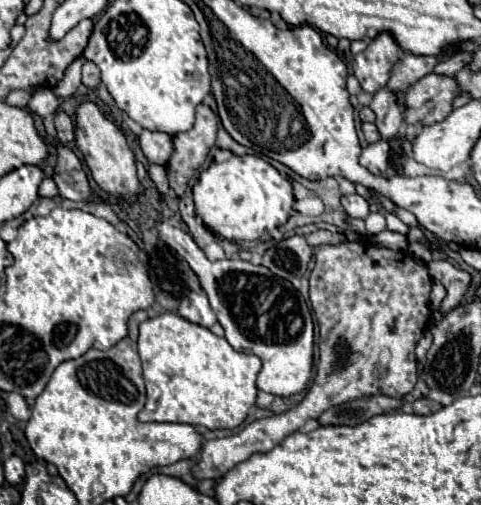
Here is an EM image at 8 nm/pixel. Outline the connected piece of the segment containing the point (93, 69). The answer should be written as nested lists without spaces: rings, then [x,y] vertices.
[[[86,61],[82,67],[82,83],[90,89],[94,89],[100,83],[100,69],[96,67],[96,63]]]

